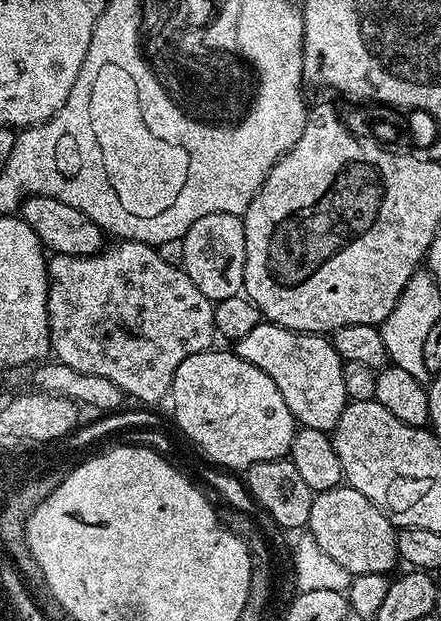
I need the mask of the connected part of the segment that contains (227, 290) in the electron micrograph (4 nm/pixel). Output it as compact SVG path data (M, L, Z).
M227 213L204 215L204 219L196 219L196 223L188 227L182 242L184 259L181 268L186 270L188 279L192 279L192 283L204 291L209 301L232 299L243 292L246 236L241 216Z

